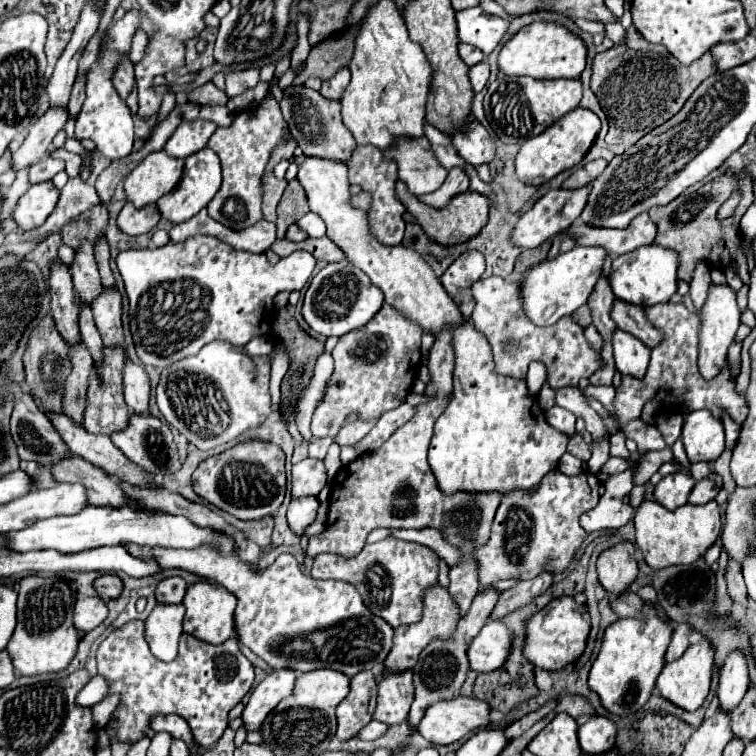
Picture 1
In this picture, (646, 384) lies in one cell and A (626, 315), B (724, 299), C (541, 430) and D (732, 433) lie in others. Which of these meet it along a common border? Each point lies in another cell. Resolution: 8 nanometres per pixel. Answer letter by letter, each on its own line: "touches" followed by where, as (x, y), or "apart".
A: touches (655, 326)
B: touches (698, 353)
C: apart
D: touches (730, 417)

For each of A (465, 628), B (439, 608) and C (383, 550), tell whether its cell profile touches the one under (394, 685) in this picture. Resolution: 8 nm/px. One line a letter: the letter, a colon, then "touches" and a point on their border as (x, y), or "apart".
A: touches (413, 695)
B: touches (397, 672)
C: apart

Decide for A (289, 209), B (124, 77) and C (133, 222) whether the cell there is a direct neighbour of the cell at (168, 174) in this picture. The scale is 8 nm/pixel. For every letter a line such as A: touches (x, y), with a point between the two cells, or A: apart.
A: apart
B: apart
C: touches (140, 207)

